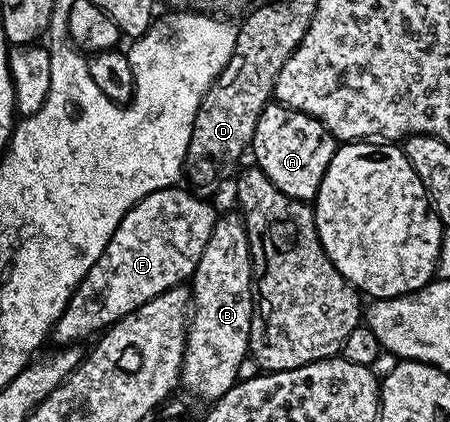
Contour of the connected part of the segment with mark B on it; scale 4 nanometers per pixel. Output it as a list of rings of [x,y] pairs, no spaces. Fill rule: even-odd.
[[[221,213],[216,219],[210,240],[206,240],[206,248],[202,256],[196,261],[196,270],[190,279],[191,310],[188,319],[188,336],[184,340],[184,359],[180,365],[179,385],[185,386],[194,397],[205,398],[205,403],[211,404],[221,398],[230,387],[236,385],[241,377],[240,369],[244,366],[244,358],[246,362],[250,354],[248,341],[252,327],[253,305],[252,253],[246,224],[239,213]]]

